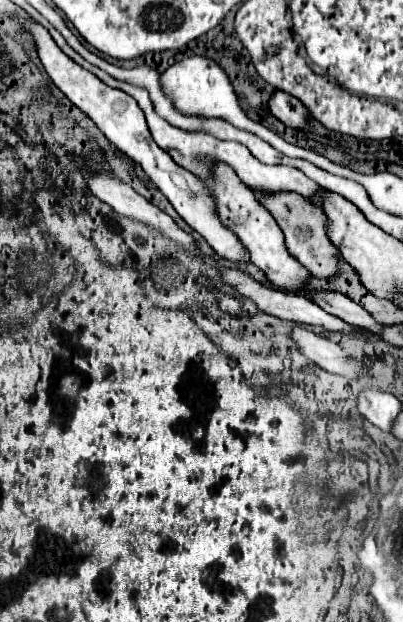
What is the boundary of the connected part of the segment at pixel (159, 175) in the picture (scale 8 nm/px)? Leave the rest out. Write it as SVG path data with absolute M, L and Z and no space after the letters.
M26 23L24 27L26 27L26 31L30 31L34 35L40 61L42 61L46 73L50 75L52 83L78 109L82 109L122 153L126 153L134 163L138 163L144 169L148 179L166 195L166 199L172 203L172 207L178 211L178 215L194 231L198 231L220 257L230 259L230 261L250 261L250 257L246 257L246 249L242 249L242 245L238 245L238 239L234 237L234 233L230 233L228 229L222 229L222 225L218 225L218 217L214 217L214 205L210 205L210 197L206 197L206 193L202 193L202 185L198 185L198 179L184 167L176 165L172 161L172 157L154 143L154 139L146 127L144 113L138 107L138 103L128 93L108 87L94 73L86 71L84 67L74 63L68 55L64 55L62 49L54 43L50 33L42 25Z

